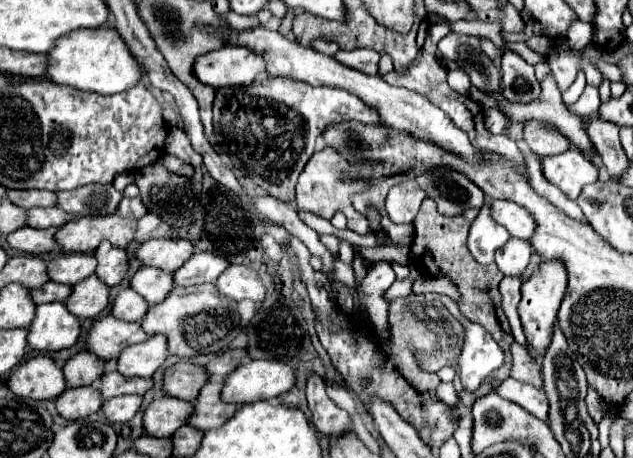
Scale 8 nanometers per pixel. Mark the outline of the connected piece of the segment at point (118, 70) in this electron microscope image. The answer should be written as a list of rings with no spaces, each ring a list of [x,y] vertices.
[[[76,29],[72,33],[66,33],[64,37],[58,37],[54,41],[54,47],[46,53],[48,65],[46,75],[56,85],[74,87],[80,91],[92,91],[100,95],[114,95],[122,93],[124,89],[130,89],[142,79],[140,67],[136,59],[128,53],[128,47],[124,45],[122,37],[116,33],[116,29]]]

